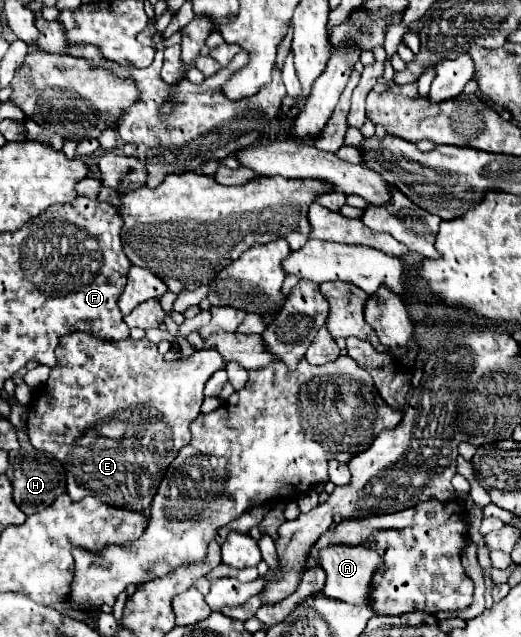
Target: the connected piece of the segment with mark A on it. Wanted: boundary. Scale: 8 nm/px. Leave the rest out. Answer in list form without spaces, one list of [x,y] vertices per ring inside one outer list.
[[[367,546],[357,548],[325,548],[321,550],[321,568],[327,572],[327,582],[323,588],[323,594],[347,604],[355,606],[369,606],[373,608],[373,574],[381,566],[381,556],[373,552]]]

